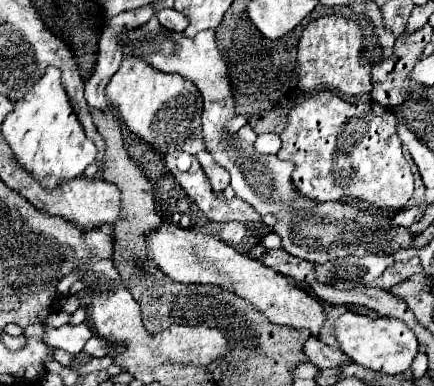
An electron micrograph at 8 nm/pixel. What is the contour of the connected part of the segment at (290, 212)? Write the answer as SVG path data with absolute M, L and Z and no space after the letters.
M152 19L148 25L134 29L122 39L122 51L128 55L144 57L150 65L164 73L178 73L184 79L196 83L204 97L204 113L202 113L202 139L206 149L212 153L214 161L228 169L232 175L232 187L236 195L248 201L262 215L270 213L276 217L276 225L272 231L282 237L282 247L300 259L308 259L314 263L328 263L340 257L364 257L376 253L396 253L398 249L414 247L412 241L416 235L408 233L408 229L392 225L390 217L374 215L370 211L358 209L340 201L324 201L316 203L312 199L304 199L298 195L292 183L292 161L280 161L276 155L262 155L254 151L254 145L242 143L236 139L236 133L226 129L226 121L230 121L234 113L234 93L228 77L226 61L218 49L214 31L202 31L194 39L184 37L182 33L170 33L164 27L152 27Z

